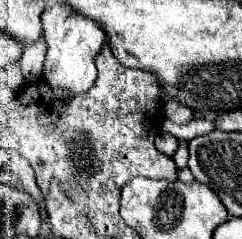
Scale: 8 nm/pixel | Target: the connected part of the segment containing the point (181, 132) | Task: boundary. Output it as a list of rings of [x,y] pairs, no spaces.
[[[192,119],[190,123],[186,123],[186,125],[164,125],[162,127],[162,131],[164,133],[170,133],[170,135],[174,135],[176,139],[186,139],[186,141],[190,141],[190,139],[194,139],[194,137],[198,137],[198,135],[204,135],[204,133],[210,133],[210,131],[214,131],[216,127],[214,127],[214,123],[212,121],[206,121],[206,119]]]

